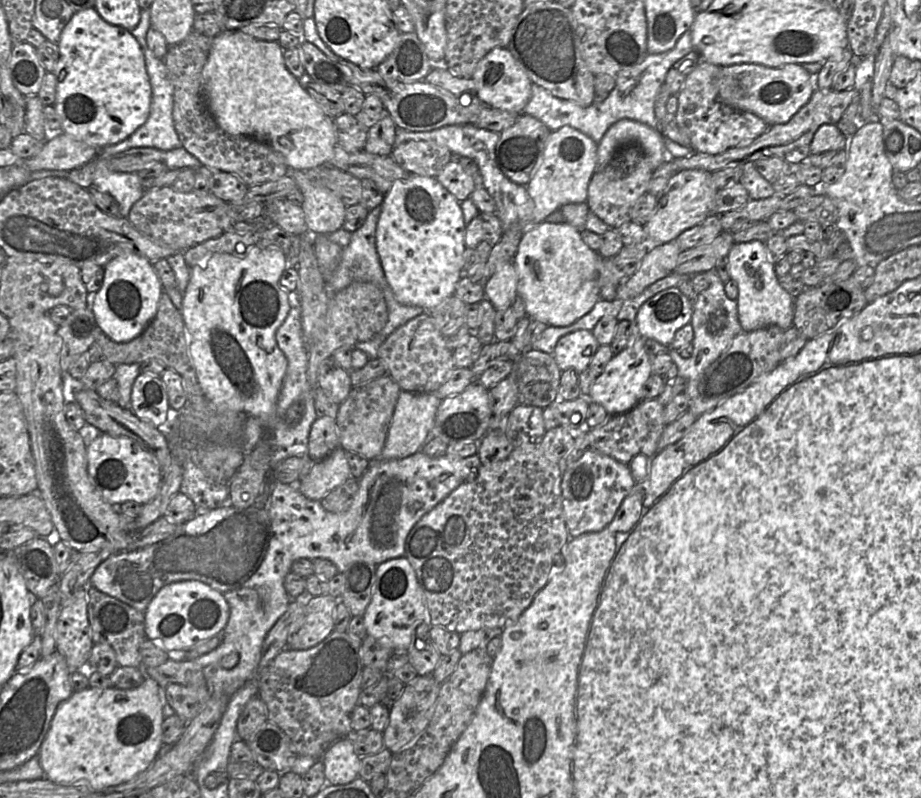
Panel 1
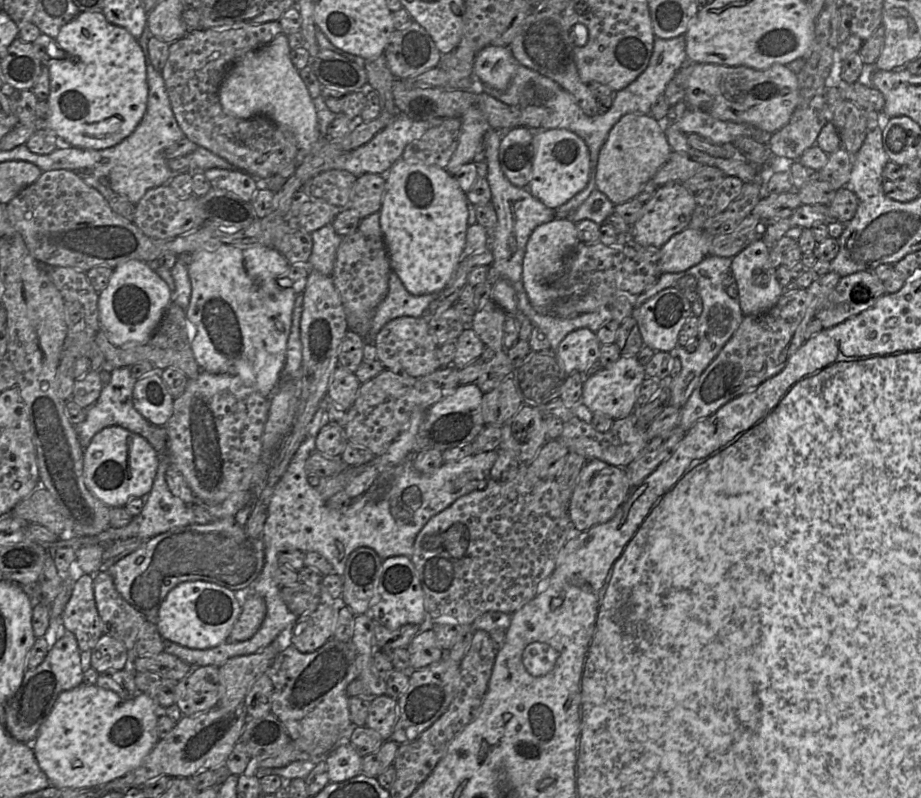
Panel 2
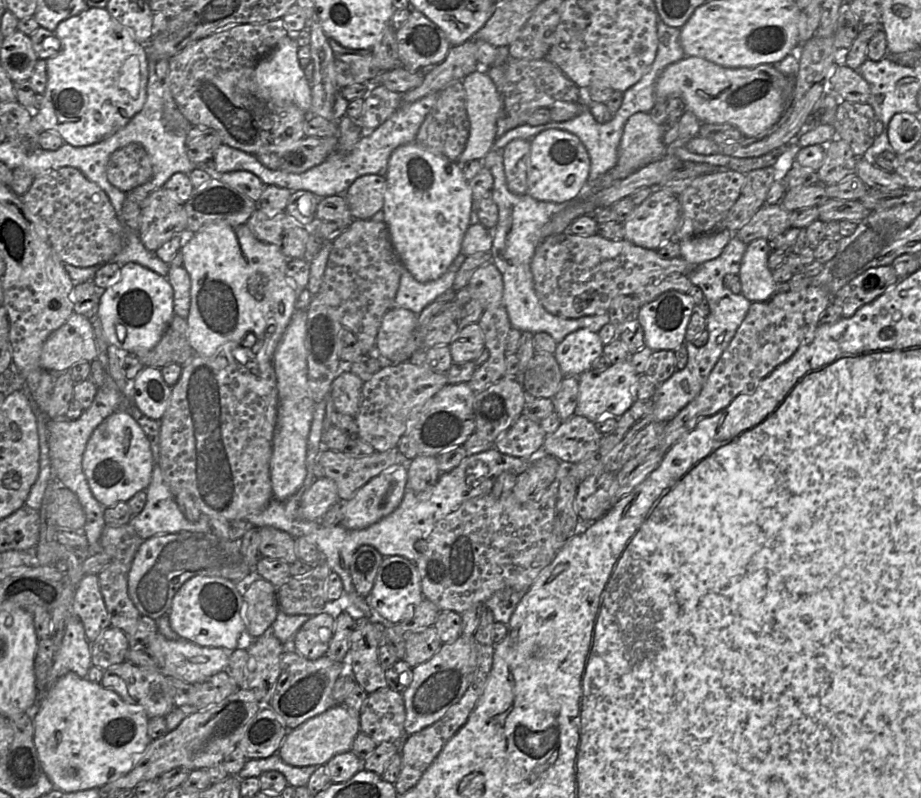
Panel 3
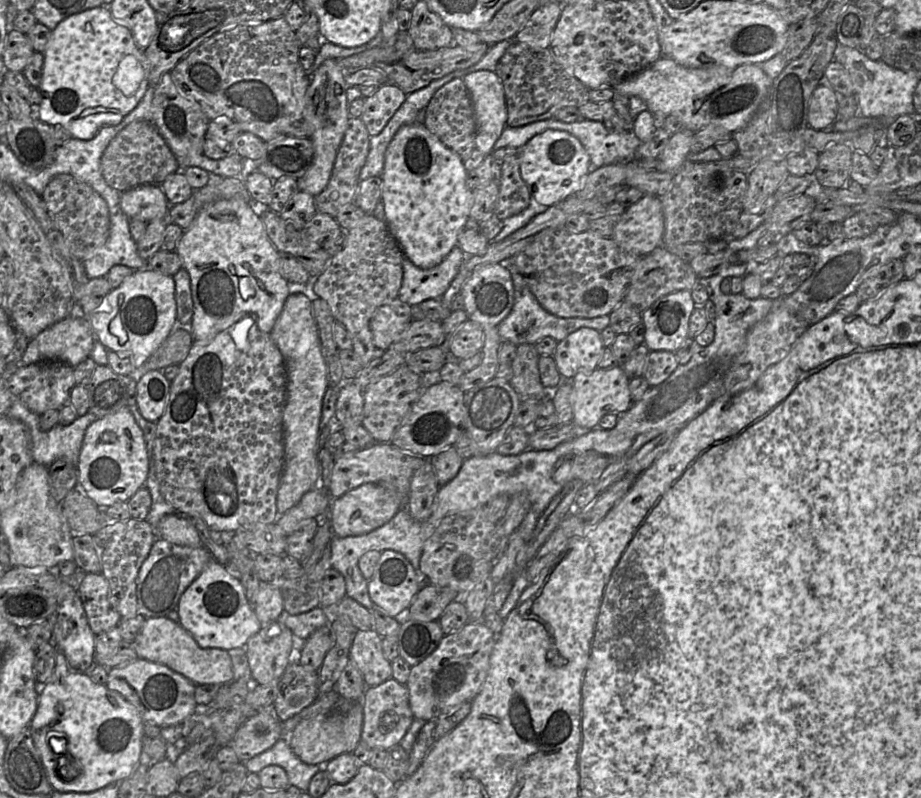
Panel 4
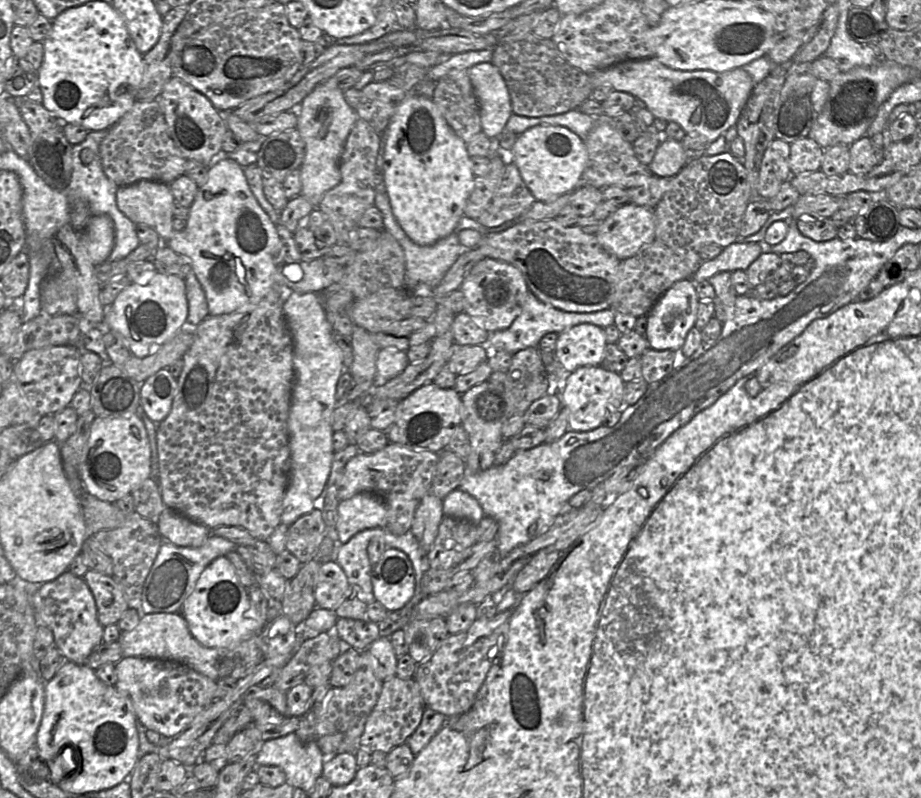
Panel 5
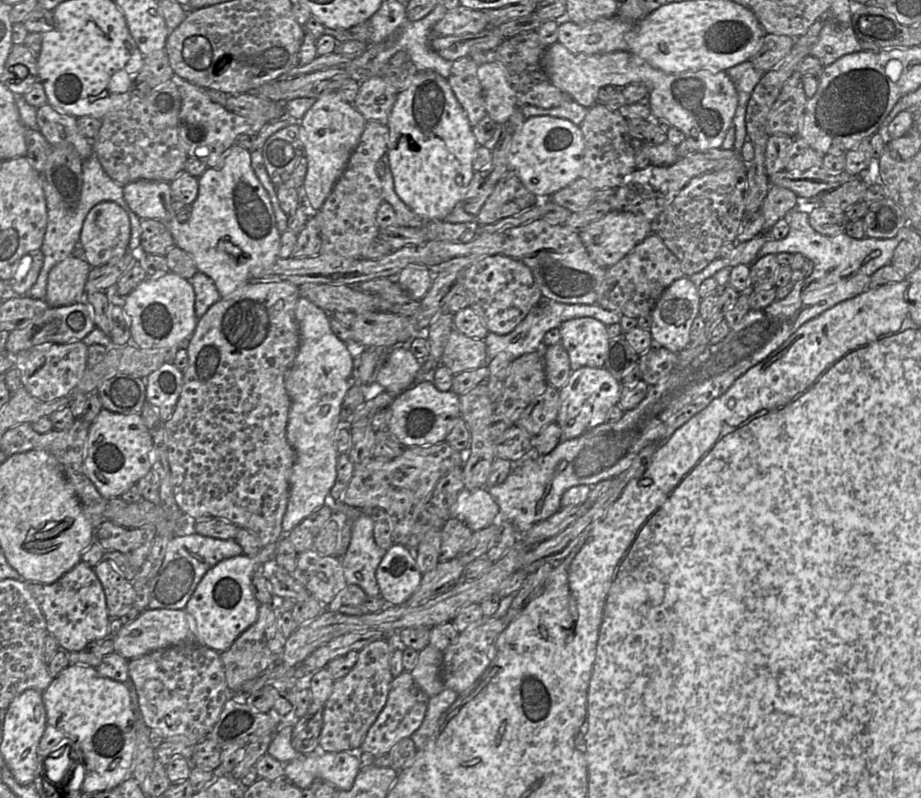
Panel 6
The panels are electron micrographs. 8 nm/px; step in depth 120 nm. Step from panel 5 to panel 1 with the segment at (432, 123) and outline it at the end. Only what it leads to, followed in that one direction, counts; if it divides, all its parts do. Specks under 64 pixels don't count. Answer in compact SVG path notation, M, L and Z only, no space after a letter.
M419 175L395 181L385 195L376 228L376 249L385 277L400 304L419 306L429 312L455 294L456 285L464 276L466 248L466 227L460 204L436 178Z

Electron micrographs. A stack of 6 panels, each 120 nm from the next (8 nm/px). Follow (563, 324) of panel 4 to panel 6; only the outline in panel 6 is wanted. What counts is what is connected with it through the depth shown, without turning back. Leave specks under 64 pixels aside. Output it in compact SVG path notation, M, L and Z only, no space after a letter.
M542 299L510 333L498 335L488 332L483 340L486 345L487 362L490 362L495 357L504 357L509 362L512 362L524 354L539 351L542 346L543 337L549 330L559 328L567 320L582 317L592 317L601 321L606 326L610 326L614 323L619 323L622 315L604 309L597 304L564 304L549 299Z

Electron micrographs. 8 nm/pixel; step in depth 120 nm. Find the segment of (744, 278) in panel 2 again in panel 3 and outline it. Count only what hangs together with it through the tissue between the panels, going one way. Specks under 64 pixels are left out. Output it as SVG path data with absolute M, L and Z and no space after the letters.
M759 238L747 245L741 261L741 294L750 302L763 302L776 293L776 282L768 267L768 240Z

